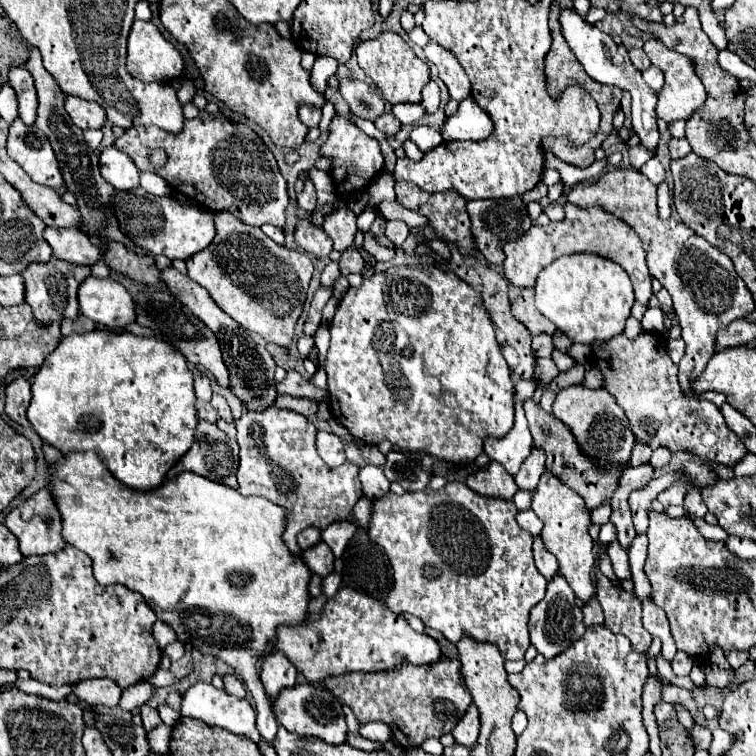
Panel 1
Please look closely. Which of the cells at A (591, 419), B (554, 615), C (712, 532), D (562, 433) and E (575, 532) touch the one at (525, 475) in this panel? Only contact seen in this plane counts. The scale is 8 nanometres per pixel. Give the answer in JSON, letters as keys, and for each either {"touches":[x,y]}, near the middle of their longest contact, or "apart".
{"A":"apart","B":"apart","C":"apart","D":{"touches":[545,456]},"E":{"touches":[538,481]}}

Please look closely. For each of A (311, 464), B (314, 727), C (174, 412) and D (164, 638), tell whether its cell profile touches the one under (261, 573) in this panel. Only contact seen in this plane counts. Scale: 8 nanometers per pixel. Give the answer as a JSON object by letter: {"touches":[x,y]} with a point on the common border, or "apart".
{"A":{"touches":[267,500]},"B":{"touches":[273,712]},"C":{"touches":[117,478]},"D":{"touches":[169,626]}}

